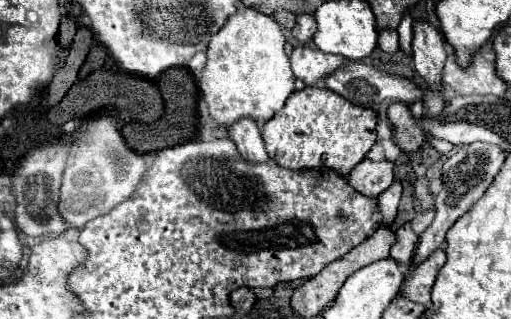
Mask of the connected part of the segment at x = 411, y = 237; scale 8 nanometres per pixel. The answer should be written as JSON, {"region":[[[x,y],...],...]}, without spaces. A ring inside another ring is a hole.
{"region":[[[403,223],[395,231],[395,245],[391,247],[391,257],[397,263],[409,263],[413,253],[415,253],[417,239],[419,239],[419,235],[411,229],[411,223]]]}

